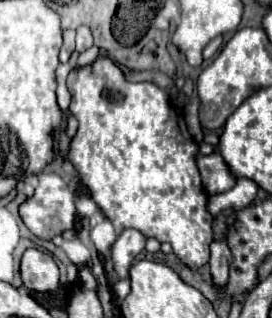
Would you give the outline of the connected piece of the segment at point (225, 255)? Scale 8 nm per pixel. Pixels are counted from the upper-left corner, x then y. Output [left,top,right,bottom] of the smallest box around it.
[211,236,231,288]

